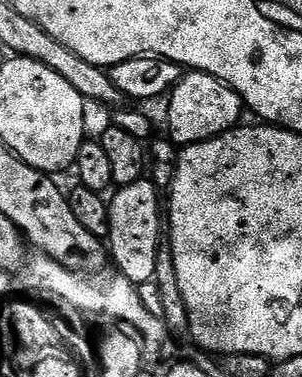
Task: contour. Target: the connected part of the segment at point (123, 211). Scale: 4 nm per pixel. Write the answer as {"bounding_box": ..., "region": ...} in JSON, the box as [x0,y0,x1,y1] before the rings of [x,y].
{"bounding_box":[107,177,163,285],"region":[[[146,177],[135,185],[117,187],[109,204],[109,238],[107,255],[117,266],[116,270],[127,281],[138,285],[154,282],[160,237],[163,234],[163,195],[157,192],[158,184]]]}

